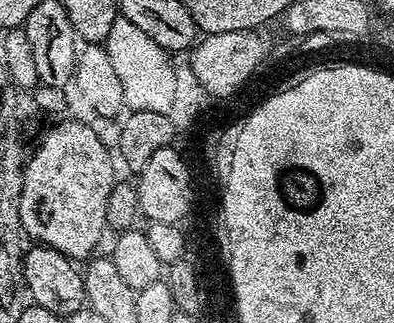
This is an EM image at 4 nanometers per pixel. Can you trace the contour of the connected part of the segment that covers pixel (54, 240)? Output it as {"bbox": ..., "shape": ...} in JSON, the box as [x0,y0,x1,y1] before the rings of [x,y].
{"bbox":[20,120,116,262],"shape":[[[62,120],[59,124],[54,124],[42,136],[42,141],[38,144],[38,149],[34,153],[29,153],[28,159],[24,164],[24,190],[20,194],[20,222],[22,231],[27,237],[30,236],[39,245],[55,248],[60,254],[69,256],[75,262],[82,262],[91,255],[90,251],[102,240],[102,235],[107,235],[106,211],[108,210],[108,194],[112,194],[112,186],[116,183],[114,176],[114,164],[110,161],[110,152],[106,149],[104,141],[98,137],[98,132],[94,128],[89,128],[82,120]]]}

